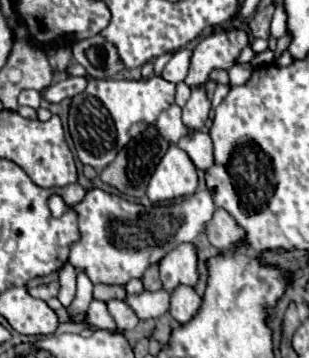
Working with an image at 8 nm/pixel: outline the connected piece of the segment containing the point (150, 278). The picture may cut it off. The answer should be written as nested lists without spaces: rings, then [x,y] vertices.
[[[152,264],[146,274],[142,276],[142,282],[144,282],[144,288],[146,290],[160,290],[162,288],[162,282],[158,278],[158,264]]]

